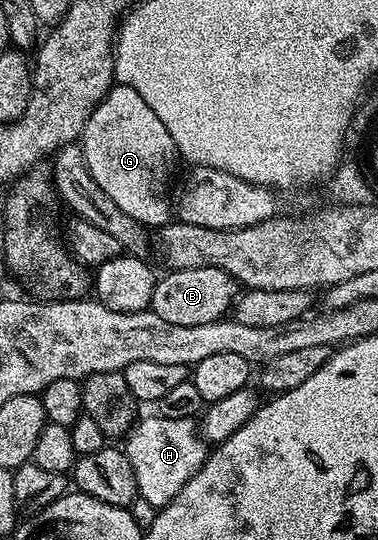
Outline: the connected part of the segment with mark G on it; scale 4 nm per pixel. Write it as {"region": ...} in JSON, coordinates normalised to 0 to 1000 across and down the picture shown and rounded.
{"region":[[[307,154],[283,169],[283,180],[257,194],[246,211],[235,211],[235,226],[225,233],[214,254],[225,300],[235,307],[235,322],[246,322],[246,337],[341,396],[341,404],[360,407],[381,419],[429,419],[458,400],[458,348],[452,356],[452,324],[463,319],[463,296],[468,298],[468,276],[447,241],[394,204],[394,189],[352,167],[352,159]]]}

